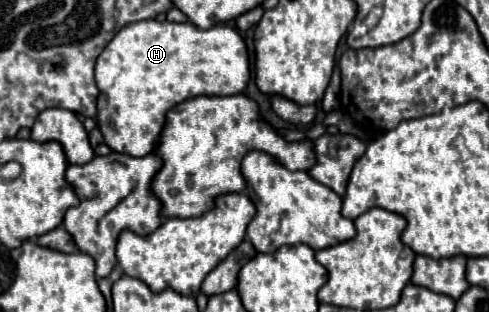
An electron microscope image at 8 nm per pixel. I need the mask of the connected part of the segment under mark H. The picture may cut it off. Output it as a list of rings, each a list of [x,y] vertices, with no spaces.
[[[146,19],[146,21],[138,21],[138,23],[132,23],[132,25],[126,25],[110,43],[108,47],[100,53],[98,61],[96,61],[96,85],[100,89],[100,95],[98,95],[98,125],[100,125],[100,131],[104,135],[104,143],[118,151],[118,153],[128,153],[132,157],[144,157],[148,153],[152,153],[156,149],[156,143],[160,141],[160,131],[166,123],[166,111],[172,109],[174,105],[186,101],[186,99],[192,99],[192,97],[198,97],[198,95],[236,95],[236,93],[242,93],[246,89],[250,81],[250,59],[248,59],[248,47],[244,43],[244,39],[238,35],[236,29],[232,27],[222,27],[222,25],[216,25],[212,29],[198,29],[194,27],[190,21],[186,23],[170,23],[170,21],[156,21],[156,19]]]

